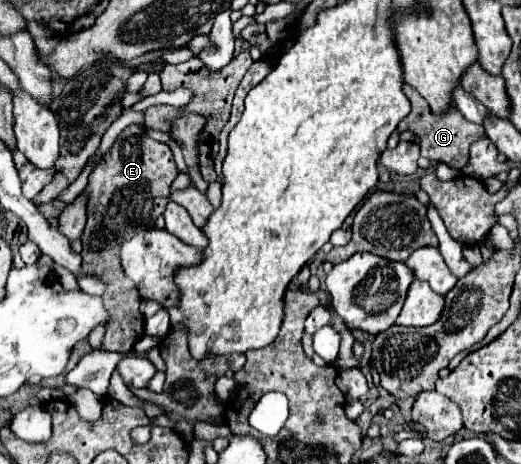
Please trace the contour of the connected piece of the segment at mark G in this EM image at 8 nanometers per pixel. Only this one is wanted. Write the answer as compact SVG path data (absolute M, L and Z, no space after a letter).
M406 84L404 92L406 92L406 96L412 102L412 112L400 122L398 130L404 130L404 132L408 130L414 136L418 136L422 156L428 158L430 162L444 162L444 164L448 164L450 168L456 168L456 170L464 168L468 164L468 158L470 158L470 146L472 146L472 142L484 138L482 126L468 122L456 108L450 108L446 114L436 116L436 114L432 114L430 106L426 106L426 100L418 92L414 92L412 86Z

